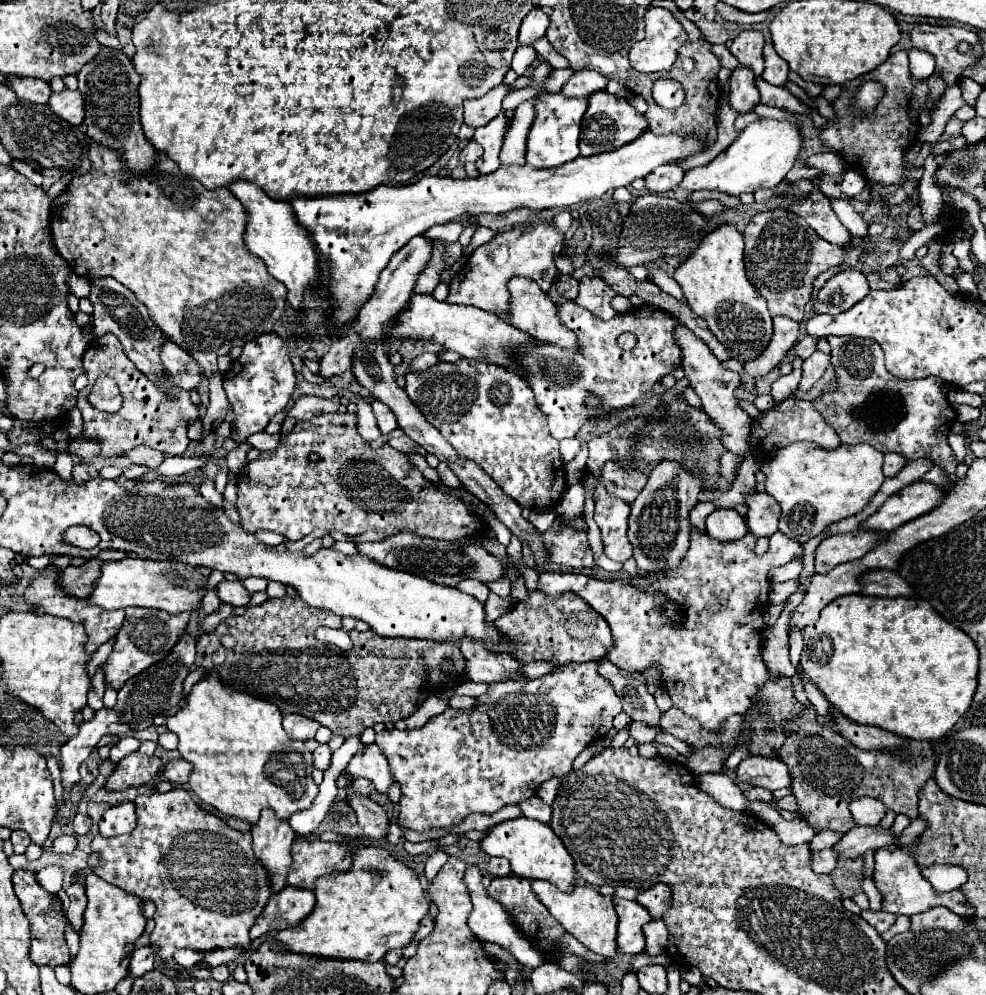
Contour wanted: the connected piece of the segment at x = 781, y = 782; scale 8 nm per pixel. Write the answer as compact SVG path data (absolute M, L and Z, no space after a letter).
M749 754L735 768L735 776L739 782L747 782L751 786L763 786L771 792L785 788L791 784L791 774L779 758L763 758L759 754Z

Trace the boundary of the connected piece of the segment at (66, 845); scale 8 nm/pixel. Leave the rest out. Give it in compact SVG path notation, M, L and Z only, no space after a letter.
M73 835L59 836L59 838L55 838L53 844L51 844L51 850L55 850L55 852L61 854L71 854L71 852L75 852L76 848L77 839L76 836Z

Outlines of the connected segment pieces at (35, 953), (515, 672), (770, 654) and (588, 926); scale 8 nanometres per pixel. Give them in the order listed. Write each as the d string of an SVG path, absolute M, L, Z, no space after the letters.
M15 870L13 874L13 886L15 894L23 906L23 912L27 920L31 922L31 960L35 964L47 964L47 966L57 966L57 964L67 964L69 962L69 950L65 944L65 916L61 908L61 900L57 896L47 894L35 880L35 872L31 870Z
M463 640L461 652L467 660L465 672L467 672L469 680L473 680L473 682L493 684L493 682L525 678L521 674L523 662L519 662L517 658L513 658L509 654L487 652L487 650L483 650L483 646L479 642L473 642L473 640L469 640L469 642Z
M797 582L797 592L785 600L785 608L777 622L763 630L761 634L761 656L769 670L769 678L791 678L797 680L797 670L789 662L789 644L787 644L787 622L793 608L803 600L803 584Z
M535 880L533 882L533 892L537 898L545 904L545 908L553 914L553 918L571 934L575 936L585 948L591 952L603 956L603 958L613 958L619 954L617 950L617 912L613 908L611 896L601 896L593 886L577 886L571 894L563 894L557 886L551 886L549 882Z

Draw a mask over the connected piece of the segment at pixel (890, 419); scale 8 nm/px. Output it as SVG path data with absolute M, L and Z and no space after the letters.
M831 336L827 338L827 342L831 346L831 366L835 368L839 390L833 390L831 394L825 392L819 398L813 398L811 404L815 406L815 410L819 410L819 414L823 414L825 422L839 434L841 444L865 442L865 444L875 446L881 452L899 452L909 460L931 456L937 466L945 468L951 482L955 482L957 460L955 460L953 450L947 444L947 436L957 416L955 416L955 410L945 400L943 382L939 378L923 378L923 380L913 380L913 382L903 382L895 378L893 374L887 372L885 362L883 362L883 350L873 340L863 340L863 338L853 338L853 336Z

